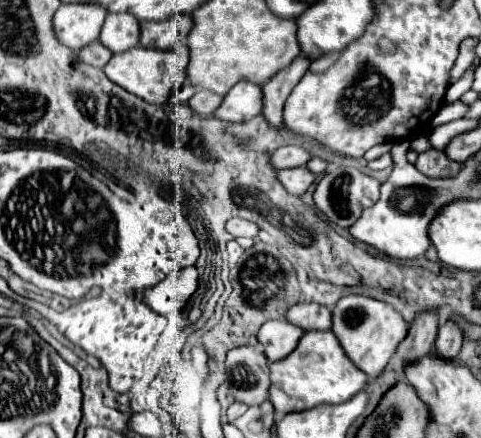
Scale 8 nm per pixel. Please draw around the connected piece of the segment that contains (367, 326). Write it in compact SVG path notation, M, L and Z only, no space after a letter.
M347 295L333 309L331 329L337 335L339 343L343 345L347 357L369 377L377 377L383 373L397 345L407 335L409 323L395 309L391 309L391 305L383 301L363 297L363 295Z

